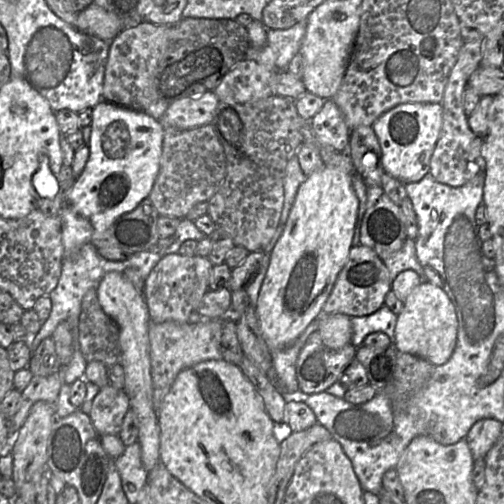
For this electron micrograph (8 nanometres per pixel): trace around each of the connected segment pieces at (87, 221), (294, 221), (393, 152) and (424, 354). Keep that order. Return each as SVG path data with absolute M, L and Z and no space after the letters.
M104 100L92 112L89 158L70 191L64 194L64 203L59 213L65 256L90 243L96 234L104 232L118 218L133 211L148 198L160 168L165 129L158 120L146 112L124 108Z
M323 165L307 176L297 191L284 230L270 253L269 267L256 305L260 332L270 352L291 345L313 320L323 314L322 308L352 248L359 206L352 175Z
M403 103L383 113L372 129L381 148L381 163L386 174L402 183L420 181L430 169L430 158L442 127L440 103Z
M422 281L413 289L397 315L395 326L396 348L428 361L434 366L445 364L451 357L457 341L458 322L455 308L447 294L429 281Z

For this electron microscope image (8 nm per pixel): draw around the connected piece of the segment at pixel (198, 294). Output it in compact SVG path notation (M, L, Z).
M174 253L162 258L145 280L143 296L149 309L151 321L189 322L190 314L200 306L203 296L209 291L209 277L213 264L207 257L182 256Z

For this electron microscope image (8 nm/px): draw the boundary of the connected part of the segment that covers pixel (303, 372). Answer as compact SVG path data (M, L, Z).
M318 331L308 337L296 362L299 389L305 395L326 393L340 381L345 369L356 357L357 348L352 343L338 350L323 344Z

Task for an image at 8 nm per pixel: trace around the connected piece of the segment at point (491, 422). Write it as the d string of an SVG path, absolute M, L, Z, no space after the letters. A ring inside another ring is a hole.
M485 418L477 421L471 427L465 438L474 460L485 458L498 440L502 425L495 419Z

